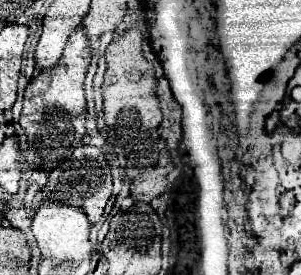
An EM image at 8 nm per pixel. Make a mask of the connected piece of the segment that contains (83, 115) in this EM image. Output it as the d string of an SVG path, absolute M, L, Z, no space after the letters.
M81 30L73 32L73 62L67 66L53 66L51 70L39 72L25 90L23 96L23 112L21 112L21 126L27 132L29 150L23 154L23 160L43 172L55 170L59 162L71 158L73 150L81 144L85 134L87 122L87 98L85 98L85 74L91 64L89 52L89 38Z

